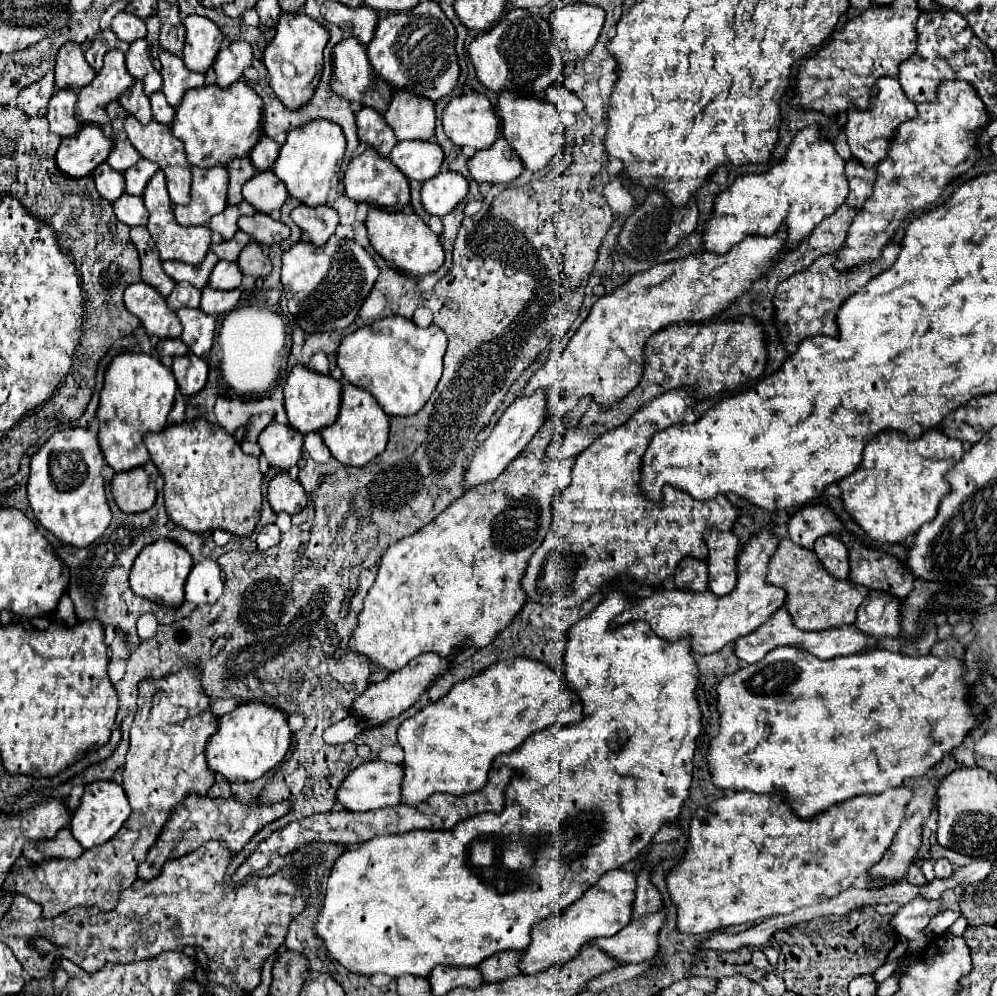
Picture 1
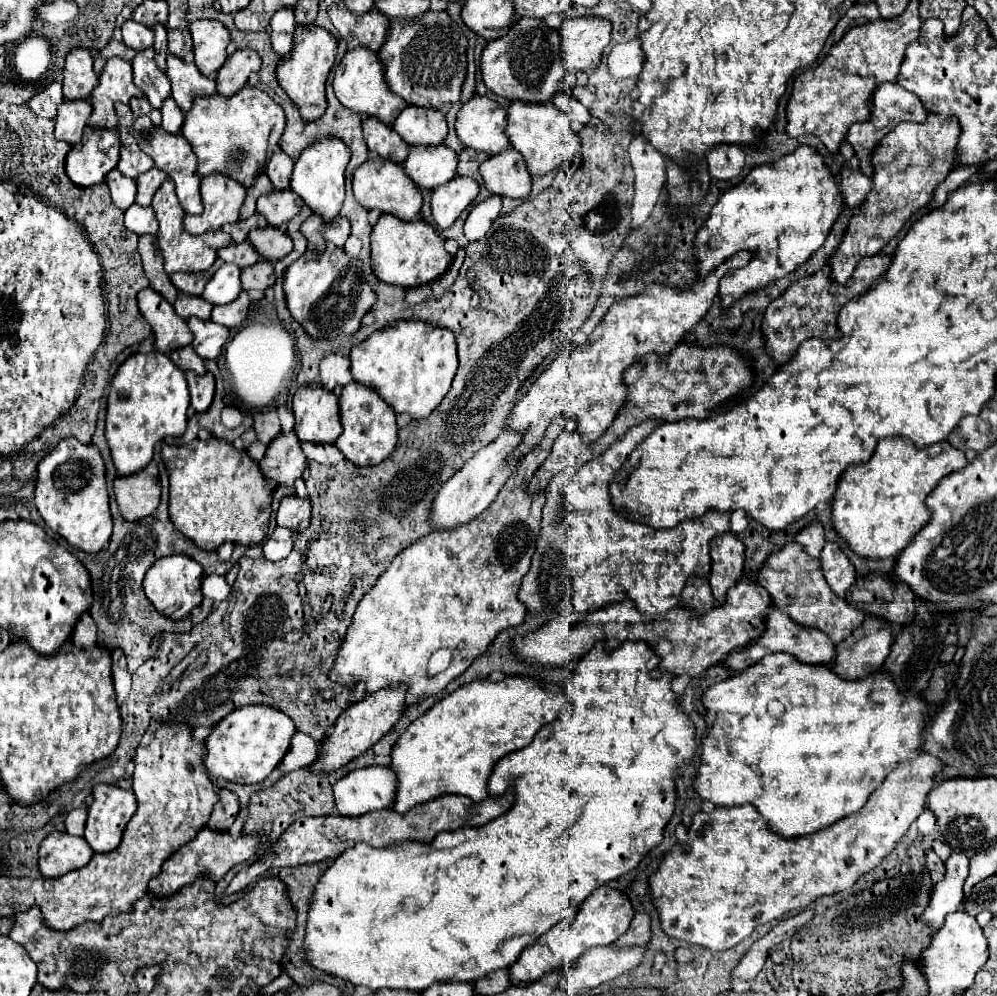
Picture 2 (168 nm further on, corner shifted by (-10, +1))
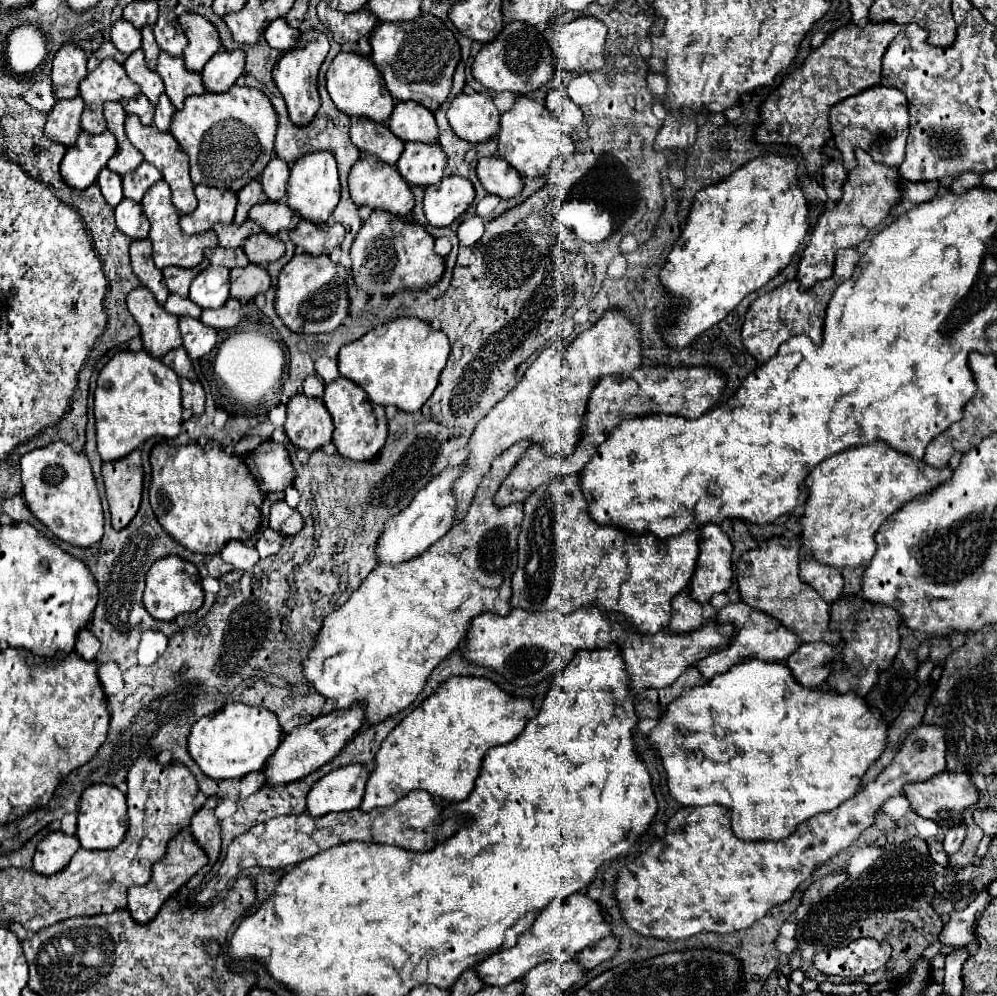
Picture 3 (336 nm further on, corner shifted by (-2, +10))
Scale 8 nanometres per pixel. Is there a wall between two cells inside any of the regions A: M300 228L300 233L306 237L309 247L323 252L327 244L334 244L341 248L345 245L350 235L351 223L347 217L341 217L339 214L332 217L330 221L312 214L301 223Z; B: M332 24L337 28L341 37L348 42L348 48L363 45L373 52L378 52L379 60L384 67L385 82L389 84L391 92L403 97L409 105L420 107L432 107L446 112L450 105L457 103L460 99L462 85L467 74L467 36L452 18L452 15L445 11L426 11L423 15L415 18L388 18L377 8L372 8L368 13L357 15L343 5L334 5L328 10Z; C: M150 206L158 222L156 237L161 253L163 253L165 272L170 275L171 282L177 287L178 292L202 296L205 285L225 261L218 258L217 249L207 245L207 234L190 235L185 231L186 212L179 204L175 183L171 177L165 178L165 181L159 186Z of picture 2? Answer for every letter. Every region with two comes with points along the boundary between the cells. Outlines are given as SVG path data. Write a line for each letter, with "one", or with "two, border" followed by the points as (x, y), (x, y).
A: one
B: two, border (390, 18), (389, 31), (377, 49), (378, 51)
C: two, border (217, 257), (211, 266), (205, 270), (195, 272), (176, 270), (170, 275)

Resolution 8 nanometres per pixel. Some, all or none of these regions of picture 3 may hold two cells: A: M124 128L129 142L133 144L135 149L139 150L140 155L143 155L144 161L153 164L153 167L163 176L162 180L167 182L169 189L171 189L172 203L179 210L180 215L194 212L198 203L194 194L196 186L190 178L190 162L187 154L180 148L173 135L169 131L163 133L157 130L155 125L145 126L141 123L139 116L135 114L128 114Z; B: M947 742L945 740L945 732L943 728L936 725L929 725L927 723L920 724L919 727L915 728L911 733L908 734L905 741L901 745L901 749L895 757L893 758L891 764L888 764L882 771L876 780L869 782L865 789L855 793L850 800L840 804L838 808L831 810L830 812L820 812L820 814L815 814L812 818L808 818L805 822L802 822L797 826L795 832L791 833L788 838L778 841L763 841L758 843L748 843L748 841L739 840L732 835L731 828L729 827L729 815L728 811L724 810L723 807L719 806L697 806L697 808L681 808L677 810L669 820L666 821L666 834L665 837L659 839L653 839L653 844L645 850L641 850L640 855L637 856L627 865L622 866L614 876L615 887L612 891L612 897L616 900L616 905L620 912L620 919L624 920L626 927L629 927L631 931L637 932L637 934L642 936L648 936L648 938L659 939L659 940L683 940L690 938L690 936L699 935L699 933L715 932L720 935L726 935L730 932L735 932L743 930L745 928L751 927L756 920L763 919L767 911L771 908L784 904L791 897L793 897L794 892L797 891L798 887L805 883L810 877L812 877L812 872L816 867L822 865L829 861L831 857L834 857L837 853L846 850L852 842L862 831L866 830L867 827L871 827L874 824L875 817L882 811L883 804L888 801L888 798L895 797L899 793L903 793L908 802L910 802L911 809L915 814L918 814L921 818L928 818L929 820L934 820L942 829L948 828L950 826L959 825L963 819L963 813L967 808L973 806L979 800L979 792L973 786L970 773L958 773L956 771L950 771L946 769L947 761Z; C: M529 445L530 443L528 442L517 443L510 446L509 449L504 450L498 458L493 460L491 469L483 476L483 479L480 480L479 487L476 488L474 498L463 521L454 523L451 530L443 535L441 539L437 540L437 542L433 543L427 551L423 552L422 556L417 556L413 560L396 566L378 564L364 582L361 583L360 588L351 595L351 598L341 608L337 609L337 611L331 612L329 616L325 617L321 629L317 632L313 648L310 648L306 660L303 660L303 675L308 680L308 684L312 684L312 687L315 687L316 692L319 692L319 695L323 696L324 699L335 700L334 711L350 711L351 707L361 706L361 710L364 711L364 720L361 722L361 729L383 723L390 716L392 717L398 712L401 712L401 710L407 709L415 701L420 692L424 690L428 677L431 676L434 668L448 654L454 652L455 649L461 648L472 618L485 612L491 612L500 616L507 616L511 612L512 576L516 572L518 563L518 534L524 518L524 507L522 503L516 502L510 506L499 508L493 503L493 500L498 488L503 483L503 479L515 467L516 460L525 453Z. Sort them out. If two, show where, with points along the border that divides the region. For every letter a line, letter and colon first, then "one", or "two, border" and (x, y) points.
A: one
B: two, border (945, 768), (926, 780), (907, 783), (901, 789), (902, 792)
C: one

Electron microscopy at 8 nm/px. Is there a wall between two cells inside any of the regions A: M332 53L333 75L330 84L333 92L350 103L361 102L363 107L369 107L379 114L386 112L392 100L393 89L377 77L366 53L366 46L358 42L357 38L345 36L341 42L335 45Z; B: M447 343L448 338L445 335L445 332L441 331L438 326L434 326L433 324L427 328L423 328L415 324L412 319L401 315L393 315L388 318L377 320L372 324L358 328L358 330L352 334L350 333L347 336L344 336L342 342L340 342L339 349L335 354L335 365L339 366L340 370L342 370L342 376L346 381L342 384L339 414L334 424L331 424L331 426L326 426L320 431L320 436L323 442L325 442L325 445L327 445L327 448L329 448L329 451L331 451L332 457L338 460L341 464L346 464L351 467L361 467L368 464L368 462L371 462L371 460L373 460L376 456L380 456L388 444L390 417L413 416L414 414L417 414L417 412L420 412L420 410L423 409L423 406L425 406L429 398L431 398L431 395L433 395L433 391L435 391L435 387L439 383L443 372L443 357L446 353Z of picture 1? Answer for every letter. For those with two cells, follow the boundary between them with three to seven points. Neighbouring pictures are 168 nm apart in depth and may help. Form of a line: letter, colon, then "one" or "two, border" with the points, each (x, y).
A: one
B: two, border (345, 382), (368, 391), (389, 417)

